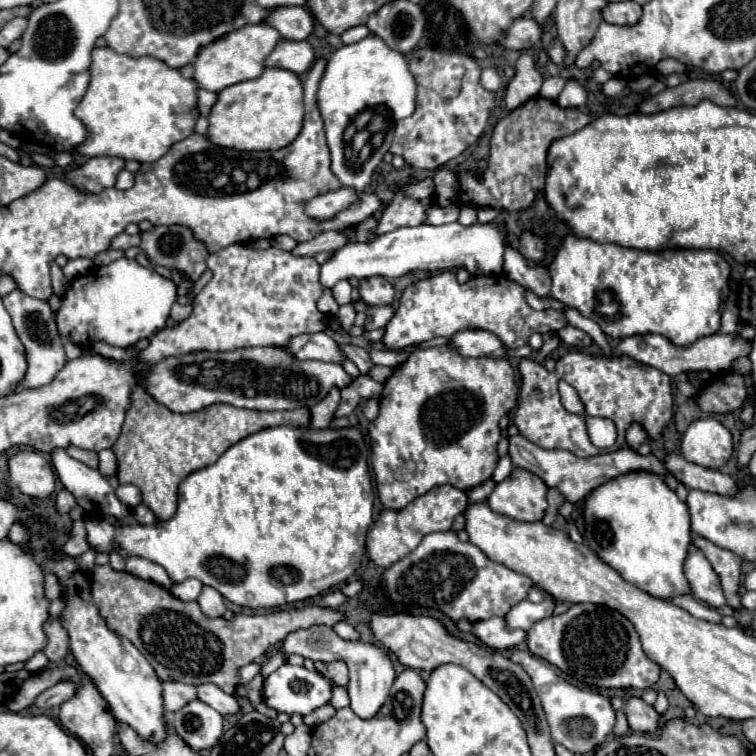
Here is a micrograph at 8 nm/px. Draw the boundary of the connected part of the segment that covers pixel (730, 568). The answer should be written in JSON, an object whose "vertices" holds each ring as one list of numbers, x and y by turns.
{"vertices":[[693,537,691,543,699,551,703,551,703,555,711,563,713,571,719,575,719,581,721,581,721,587,723,587,723,595,727,599,727,605,731,609,743,609,741,595,739,595,739,585,741,585,741,559,735,553,731,553,727,549,721,549,717,545,713,545,711,541,703,539,703,537]]}

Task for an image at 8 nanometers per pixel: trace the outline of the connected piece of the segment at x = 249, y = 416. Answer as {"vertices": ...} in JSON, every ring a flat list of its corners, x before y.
{"vertices":[[141,385,133,389,131,403,133,405,127,411,121,437,113,445,113,453,117,457,117,477,119,483,133,483,143,491,143,503,157,515,159,521,167,521,175,515,177,487,191,471,213,465,231,445,251,433,277,425,307,427,311,419,307,407,267,413,237,409,233,405,211,405,207,409,181,415,171,413,165,405,157,403]]}

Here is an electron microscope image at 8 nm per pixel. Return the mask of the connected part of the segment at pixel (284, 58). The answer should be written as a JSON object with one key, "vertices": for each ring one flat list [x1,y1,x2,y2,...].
{"vertices":[[281,39,273,53,265,59,267,67,281,67,289,69,297,75,305,73,309,65,313,65,313,47,311,47,311,57,309,57,309,41,287,41]]}

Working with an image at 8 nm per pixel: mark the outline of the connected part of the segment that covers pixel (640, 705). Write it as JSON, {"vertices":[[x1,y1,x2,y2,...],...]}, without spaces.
{"vertices":[[631,697,627,699,625,705,625,713,629,719,629,727,635,733,651,733,655,735,659,729,659,713,647,705,643,699,639,697]]}

